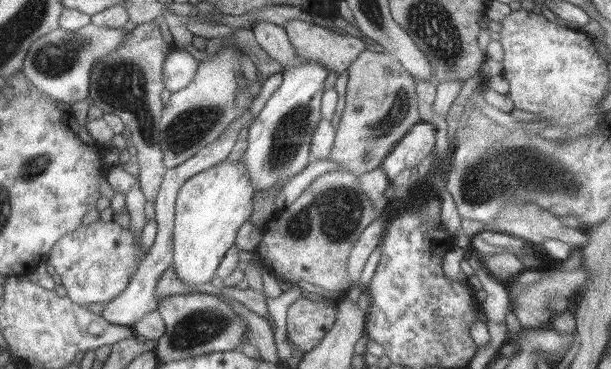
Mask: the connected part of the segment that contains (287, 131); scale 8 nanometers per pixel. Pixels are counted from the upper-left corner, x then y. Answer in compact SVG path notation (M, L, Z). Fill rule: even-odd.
M300 61L296 67L286 69L280 87L249 125L248 146L243 159L256 192L270 189L280 180L288 181L312 160L309 153L312 132L323 118L321 99L325 92L324 81L329 74L324 66L310 61L306 65Z

